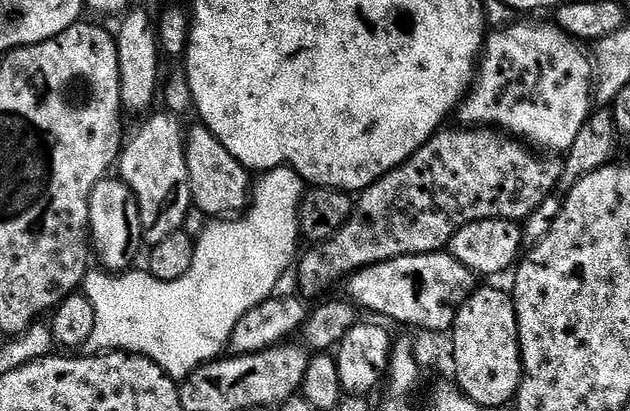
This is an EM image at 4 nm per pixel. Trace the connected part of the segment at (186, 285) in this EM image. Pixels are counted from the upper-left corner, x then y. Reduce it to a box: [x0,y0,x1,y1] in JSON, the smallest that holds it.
[82,167,305,379]

